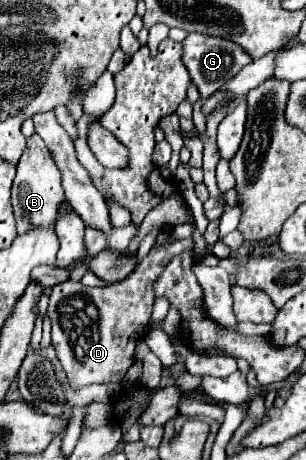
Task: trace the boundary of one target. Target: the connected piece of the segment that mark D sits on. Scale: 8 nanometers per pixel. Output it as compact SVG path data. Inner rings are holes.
M176 240L162 250L150 250L150 254L120 282L108 284L104 288L90 288L82 282L66 280L52 288L48 316L52 320L52 346L56 356L68 376L68 384L80 390L92 382L120 382L128 368L134 364L134 350L140 340L144 340L150 314L154 306L154 294L150 282L158 278L164 266L184 252L196 256L194 240Z

